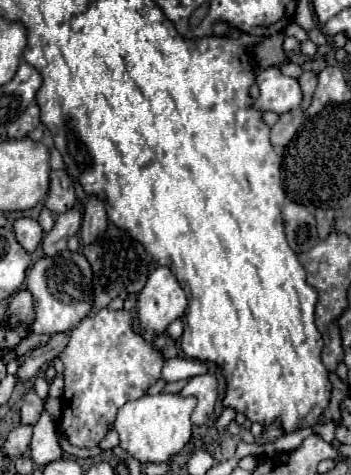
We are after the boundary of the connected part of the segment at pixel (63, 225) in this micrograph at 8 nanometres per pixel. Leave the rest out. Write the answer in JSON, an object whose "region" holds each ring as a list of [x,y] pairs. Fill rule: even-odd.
{"region":[[[69,208],[67,212],[63,214],[57,214],[55,216],[55,226],[49,234],[45,234],[43,238],[43,252],[47,256],[55,256],[59,246],[63,246],[67,242],[69,236],[75,236],[81,228],[81,212],[77,208]]]}

